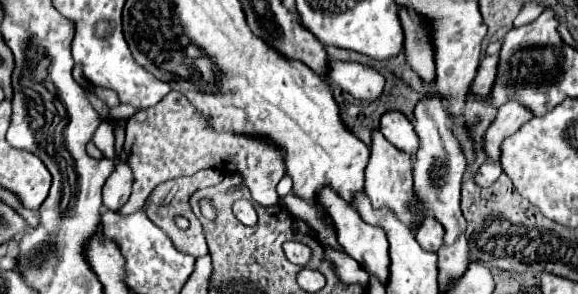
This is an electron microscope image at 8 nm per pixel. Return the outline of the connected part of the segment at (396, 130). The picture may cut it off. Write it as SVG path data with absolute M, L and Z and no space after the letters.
M389 110L381 116L381 126L379 126L381 134L397 148L415 154L415 150L419 148L419 138L413 130L413 124L405 118L403 112L399 110Z

